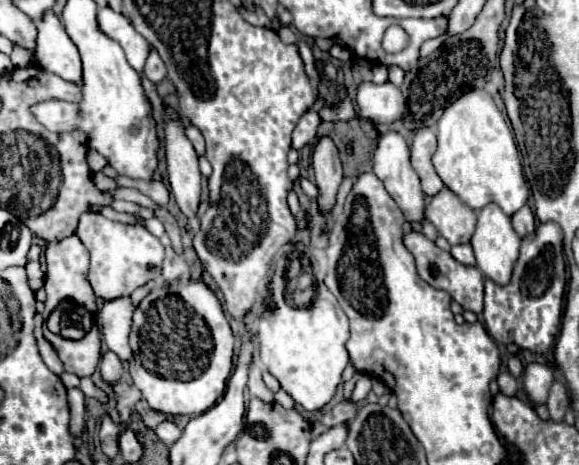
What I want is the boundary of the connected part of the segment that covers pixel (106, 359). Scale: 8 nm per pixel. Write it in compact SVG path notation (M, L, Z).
M107 350L107 352L101 356L99 368L101 368L103 380L115 384L115 382L119 380L119 376L121 376L121 368L123 368L123 366L121 366L121 360L117 358L117 354L113 354L111 350Z

